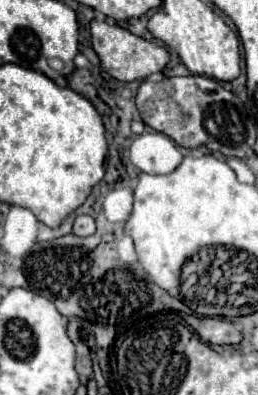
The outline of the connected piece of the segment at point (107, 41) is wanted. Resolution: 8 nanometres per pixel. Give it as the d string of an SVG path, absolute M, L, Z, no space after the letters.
M91 22L91 42L93 42L93 50L97 52L101 66L105 68L107 74L111 74L117 80L123 82L131 82L131 80L143 80L155 72L161 72L167 62L169 62L169 52L155 44L149 42L145 38L139 38L135 34L131 34L129 30L117 26L117 24L109 24L109 22Z

